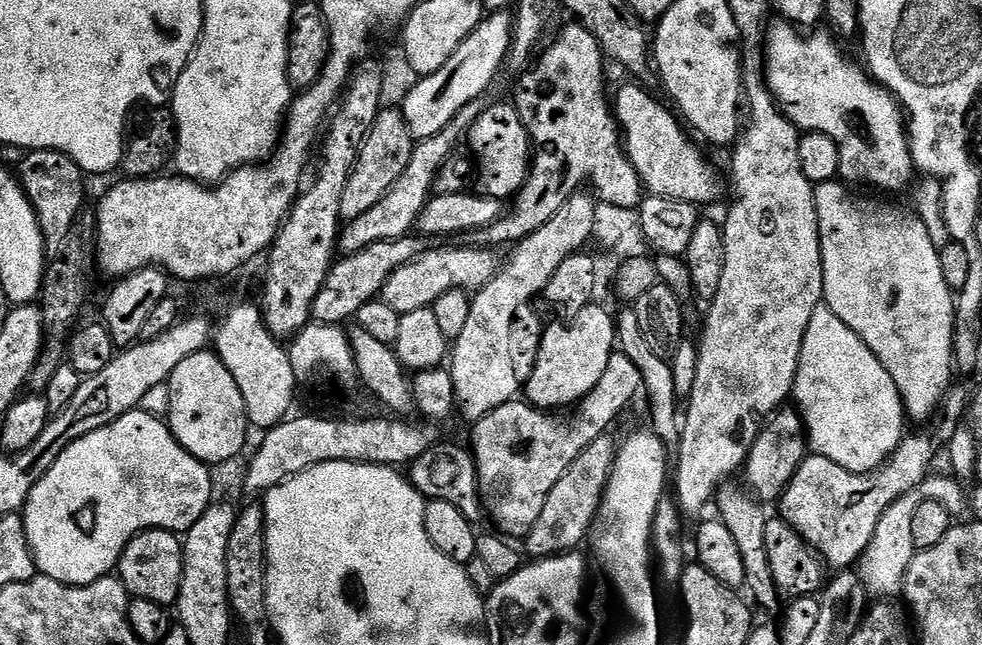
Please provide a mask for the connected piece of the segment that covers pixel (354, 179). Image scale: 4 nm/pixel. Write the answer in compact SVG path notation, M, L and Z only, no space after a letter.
M381 107L378 118L370 130L370 134L364 137L364 144L360 148L360 157L356 160L350 178L346 182L346 190L342 190L341 221L347 222L356 218L362 218L368 210L378 206L382 198L386 198L388 191L406 174L406 166L410 166L412 152L416 149L417 141L412 139L412 131L406 122L403 111L399 107Z

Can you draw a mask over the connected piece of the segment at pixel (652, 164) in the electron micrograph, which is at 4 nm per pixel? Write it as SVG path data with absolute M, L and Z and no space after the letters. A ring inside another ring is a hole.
M628 84L614 92L614 115L628 160L635 166L651 195L684 200L695 206L712 204L720 196L720 180L708 165L707 158L700 153L699 146L691 140L693 137L686 131L677 113L665 104L659 104L650 93L643 92L636 84Z

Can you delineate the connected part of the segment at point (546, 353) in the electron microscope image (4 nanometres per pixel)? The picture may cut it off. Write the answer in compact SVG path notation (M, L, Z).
M593 302L578 313L578 320L580 324L572 329L556 324L543 333L542 350L537 354L533 373L526 379L527 403L541 410L579 405L606 375L606 366L618 344L613 313L608 313L600 302Z

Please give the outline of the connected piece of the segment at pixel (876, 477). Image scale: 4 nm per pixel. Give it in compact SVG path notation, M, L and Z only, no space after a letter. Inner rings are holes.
M909 435L900 447L897 448L891 460L883 468L877 468L874 472L851 472L838 462L830 462L830 458L809 454L805 456L796 472L792 483L784 489L783 496L778 501L780 512L786 519L792 520L796 532L812 548L817 548L824 555L823 563L834 568L832 570L848 570L853 567L852 563L859 561L867 553L870 542L878 530L878 524L882 514L890 510L895 500L900 500L912 492L925 480L929 479L928 463L936 456L936 448L928 436Z

